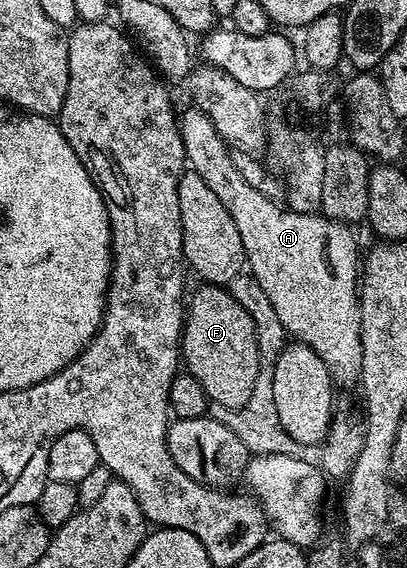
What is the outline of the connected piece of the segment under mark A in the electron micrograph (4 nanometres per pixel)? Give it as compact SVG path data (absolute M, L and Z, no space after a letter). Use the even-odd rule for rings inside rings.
M190 106L183 116L181 113L178 129L184 142L189 171L200 174L200 178L204 178L204 182L208 182L209 188L216 193L216 198L224 202L228 214L232 214L236 230L240 230L240 242L244 242L248 272L268 296L272 309L286 332L297 343L307 344L312 350L316 350L316 354L320 354L335 385L357 385L362 375L360 252L358 256L358 248L350 237L351 229L345 223L331 220L318 212L287 210L281 203L274 203L260 194L259 190L248 186L233 166L226 141L218 135L212 118L208 118L208 114L204 114L201 108Z

